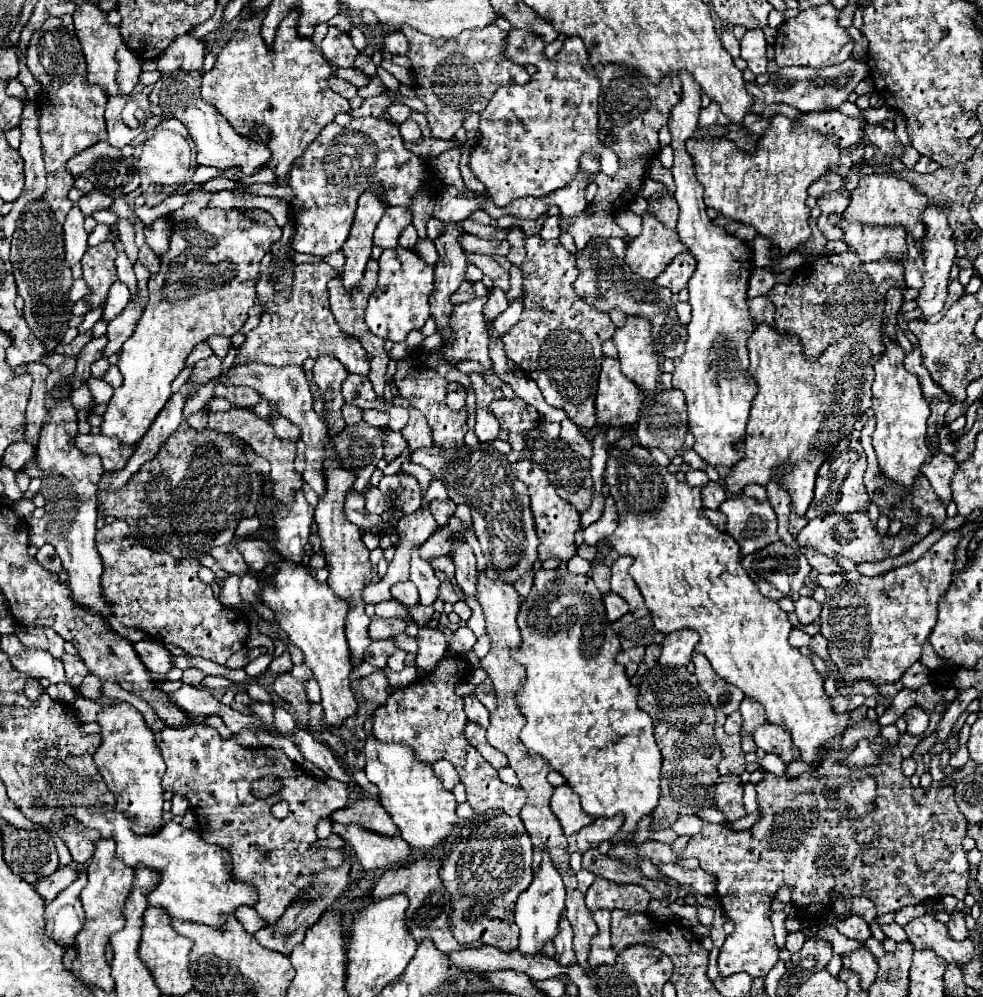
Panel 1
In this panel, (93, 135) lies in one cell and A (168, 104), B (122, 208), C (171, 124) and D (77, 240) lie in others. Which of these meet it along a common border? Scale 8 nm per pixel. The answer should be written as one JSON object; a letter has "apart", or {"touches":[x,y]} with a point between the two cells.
{"A":"apart","B":"apart","C":"apart","D":{"touches":[67,213]}}

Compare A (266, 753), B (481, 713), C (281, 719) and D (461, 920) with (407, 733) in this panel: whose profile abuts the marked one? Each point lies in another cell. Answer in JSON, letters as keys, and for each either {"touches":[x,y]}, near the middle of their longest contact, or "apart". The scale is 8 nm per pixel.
{"A":"apart","B":{"touches":[464,710]},"C":"apart","D":{"touches":[507,813]}}

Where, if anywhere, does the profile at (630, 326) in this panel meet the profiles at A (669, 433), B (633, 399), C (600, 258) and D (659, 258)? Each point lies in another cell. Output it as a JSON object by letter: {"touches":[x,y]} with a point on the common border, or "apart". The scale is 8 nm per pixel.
{"A":{"touches":[652,395]},"B":{"touches":[630,378]},"C":{"touches":[651,332]},"D":"apart"}

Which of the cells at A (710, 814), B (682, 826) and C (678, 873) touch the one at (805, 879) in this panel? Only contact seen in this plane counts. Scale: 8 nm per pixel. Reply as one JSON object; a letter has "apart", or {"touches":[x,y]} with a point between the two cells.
{"A":{"touches":[715,823]},"B":{"touches":[700,830]},"C":{"touches":[712,875]}}

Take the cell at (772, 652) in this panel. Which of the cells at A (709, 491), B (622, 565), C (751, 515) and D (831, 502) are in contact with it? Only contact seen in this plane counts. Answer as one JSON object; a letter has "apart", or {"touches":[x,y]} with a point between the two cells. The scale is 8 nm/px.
{"A":{"touches":[701,497]},"B":{"touches":[635,581]},"C":{"touches":[736,541]},"D":"apart"}

